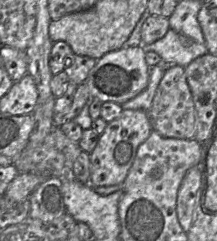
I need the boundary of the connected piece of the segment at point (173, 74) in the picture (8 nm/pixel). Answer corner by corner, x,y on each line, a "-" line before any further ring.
175,64
166,67
148,114
152,129
163,137
195,137
195,107
182,66

